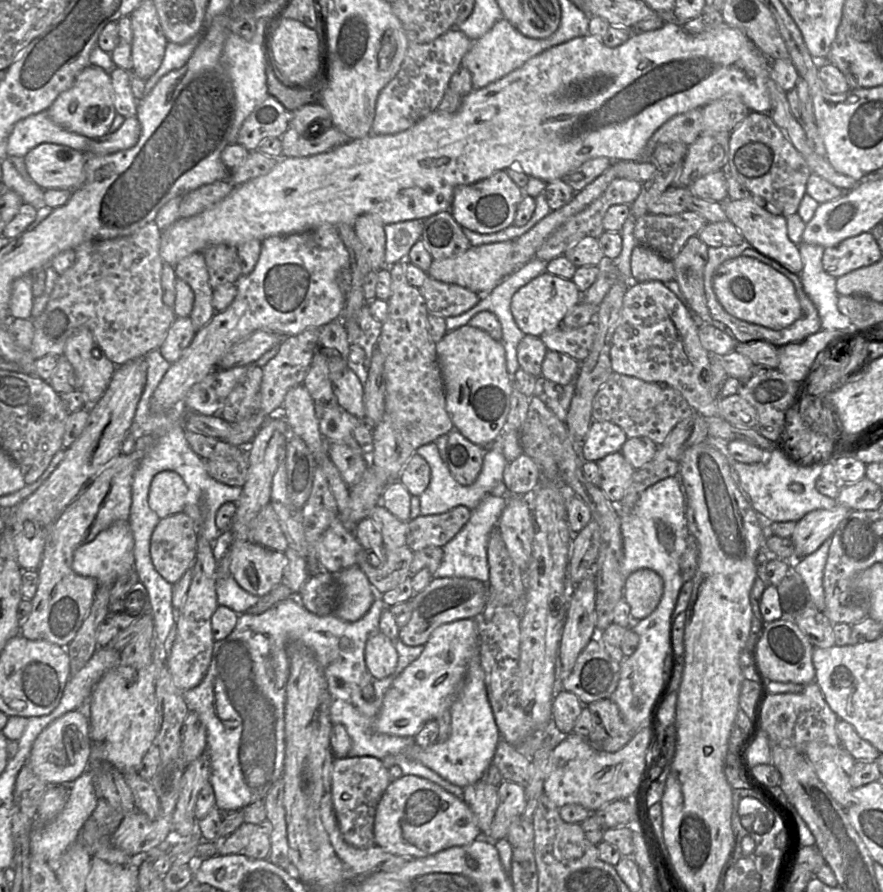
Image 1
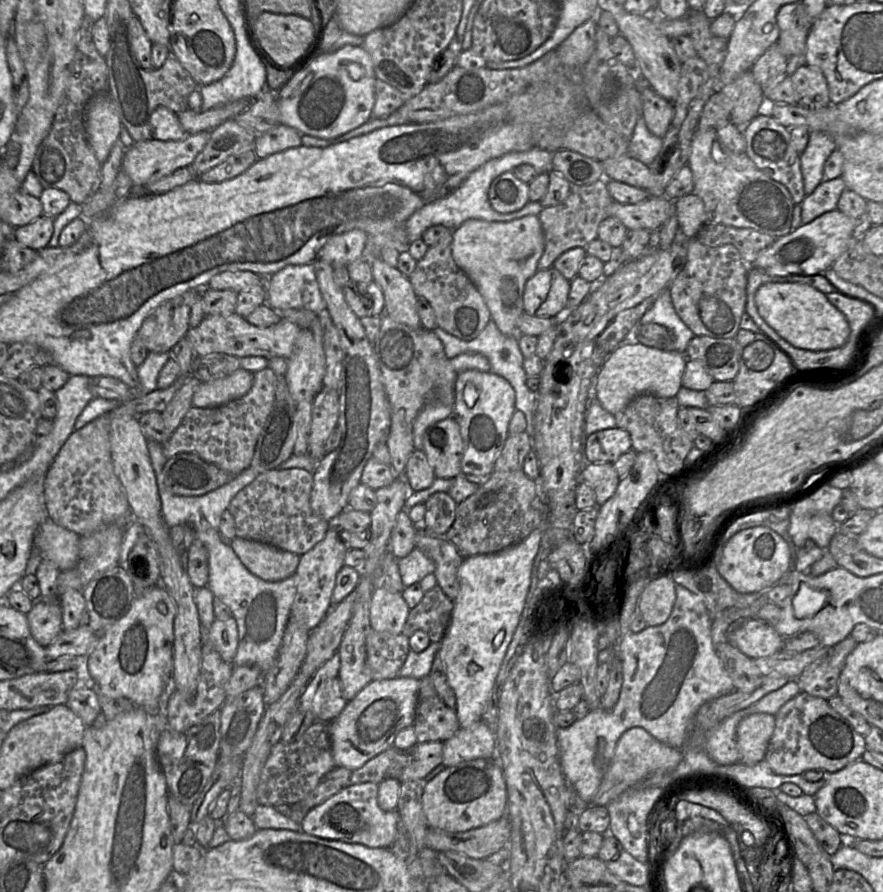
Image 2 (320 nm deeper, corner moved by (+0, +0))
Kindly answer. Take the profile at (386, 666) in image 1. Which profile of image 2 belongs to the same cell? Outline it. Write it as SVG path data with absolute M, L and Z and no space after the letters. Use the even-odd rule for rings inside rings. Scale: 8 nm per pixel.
M378 585L371 594L370 626L380 633L398 635L403 630L409 611L402 593L391 592Z

